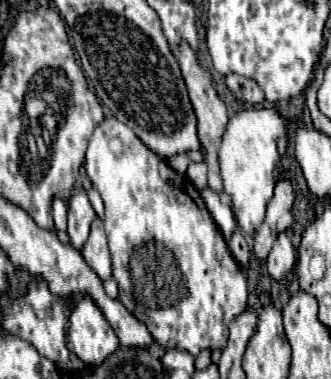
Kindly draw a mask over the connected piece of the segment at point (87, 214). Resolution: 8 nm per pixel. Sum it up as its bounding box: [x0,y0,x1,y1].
[67,190,95,251]

